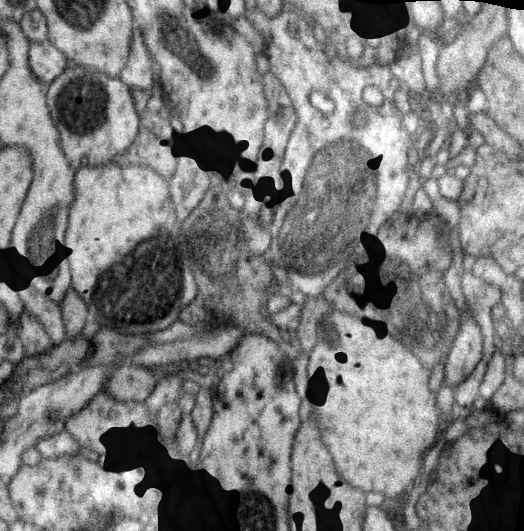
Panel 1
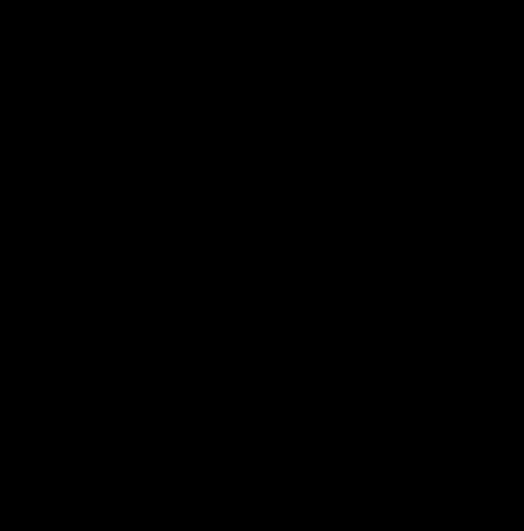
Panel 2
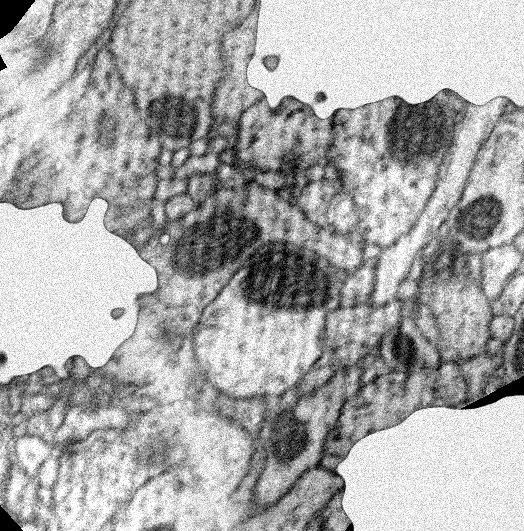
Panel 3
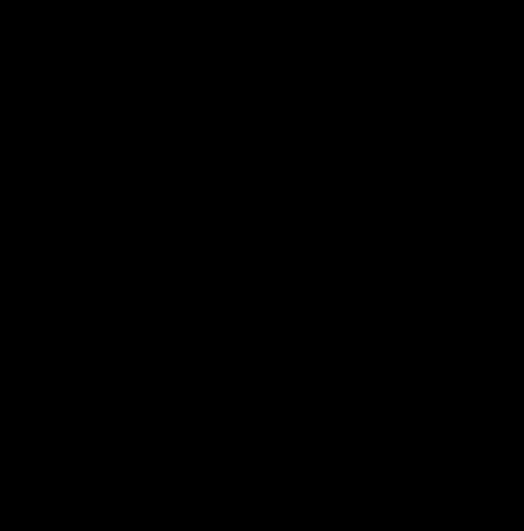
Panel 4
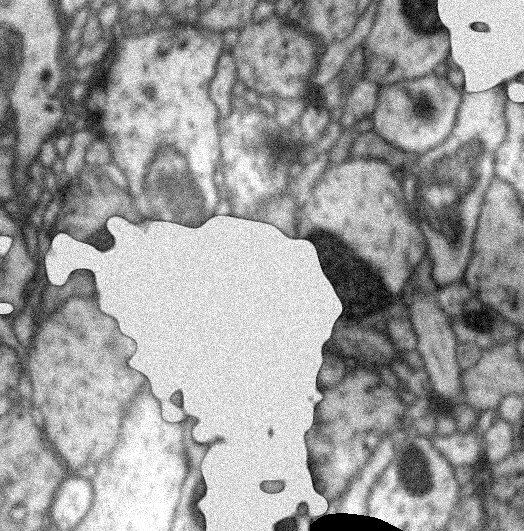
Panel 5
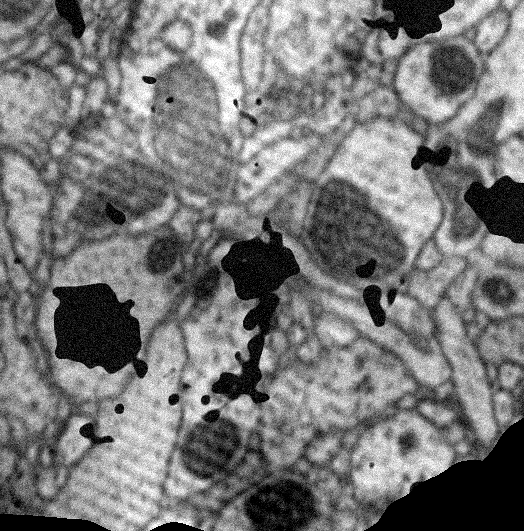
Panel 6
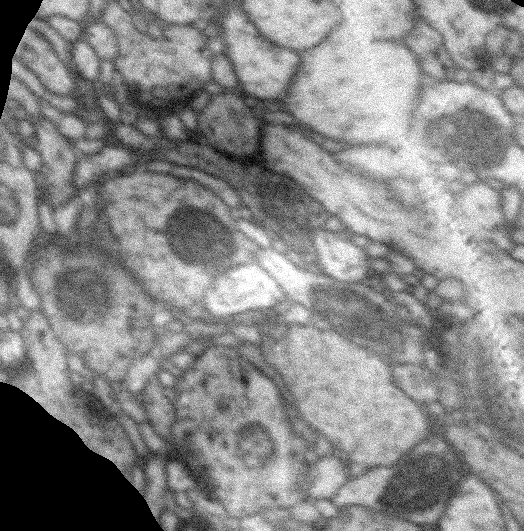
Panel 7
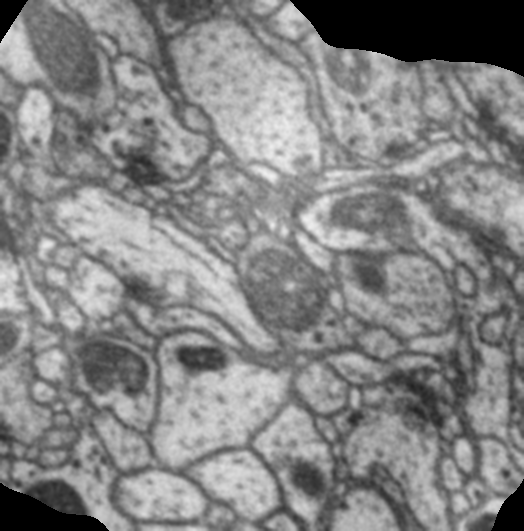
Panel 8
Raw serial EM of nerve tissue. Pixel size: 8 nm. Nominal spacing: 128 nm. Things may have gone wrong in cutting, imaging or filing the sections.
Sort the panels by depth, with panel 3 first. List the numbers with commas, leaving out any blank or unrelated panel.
3, 5, 6, 1, 8, 7

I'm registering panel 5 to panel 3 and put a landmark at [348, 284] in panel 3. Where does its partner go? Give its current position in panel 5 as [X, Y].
[382, 323]

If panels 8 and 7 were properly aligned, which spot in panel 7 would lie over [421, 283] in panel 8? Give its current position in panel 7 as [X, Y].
[147, 233]

